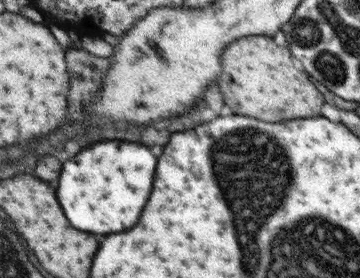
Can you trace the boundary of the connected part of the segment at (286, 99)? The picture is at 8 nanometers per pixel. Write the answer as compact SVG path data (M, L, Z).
M247 36L235 40L225 49L221 65L220 92L225 105L229 105L235 113L271 123L321 115L323 95L309 81L307 73L295 65L289 49L279 47L273 37Z

